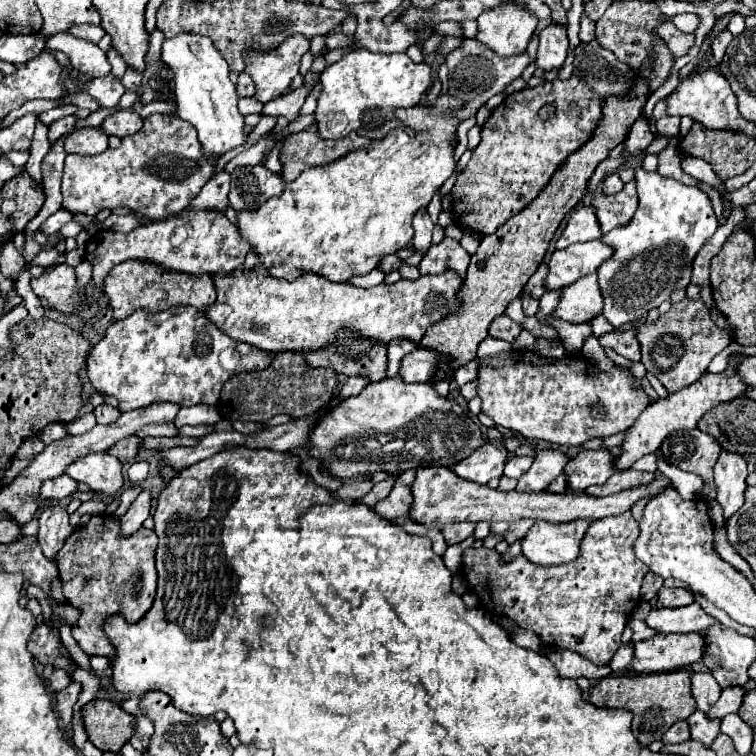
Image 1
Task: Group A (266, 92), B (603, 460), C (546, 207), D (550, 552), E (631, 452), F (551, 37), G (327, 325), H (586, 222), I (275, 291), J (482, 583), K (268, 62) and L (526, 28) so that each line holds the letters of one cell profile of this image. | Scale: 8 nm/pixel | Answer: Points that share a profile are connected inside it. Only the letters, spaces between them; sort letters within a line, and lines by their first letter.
A K
B
C
D
E
F
G I
H
J
L

